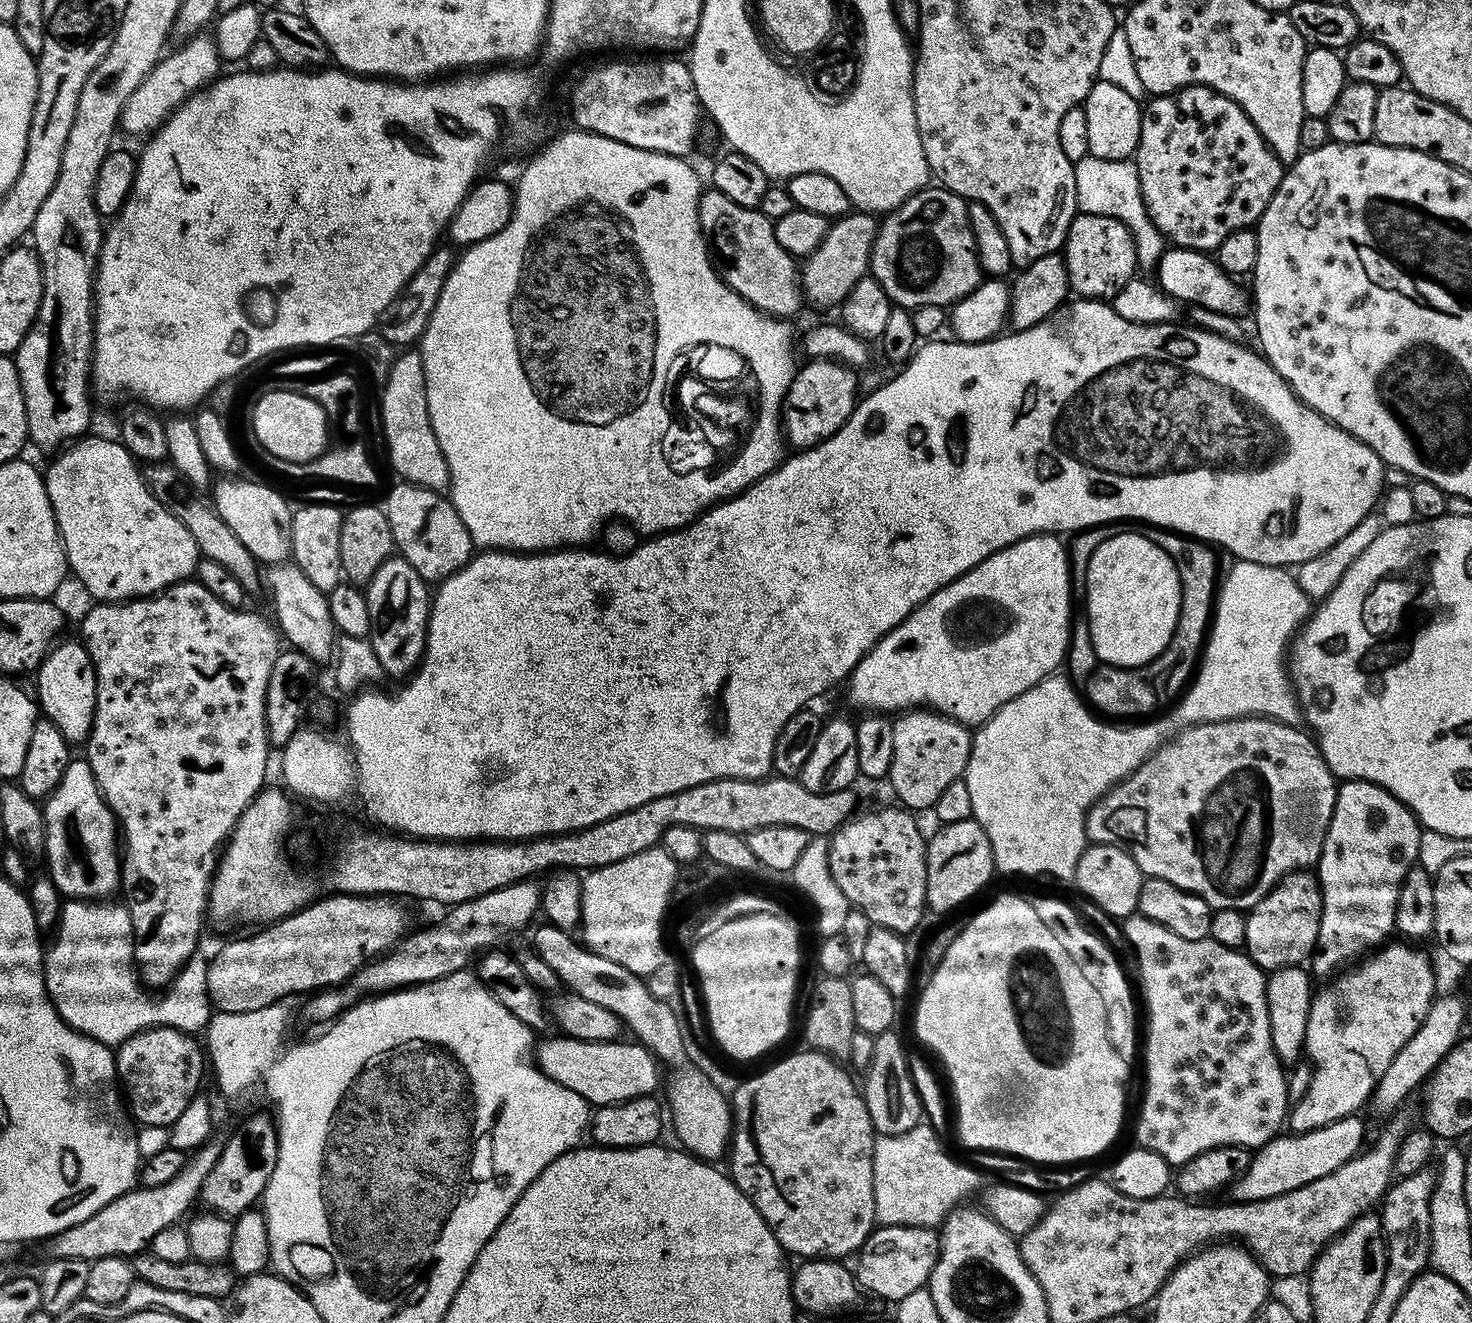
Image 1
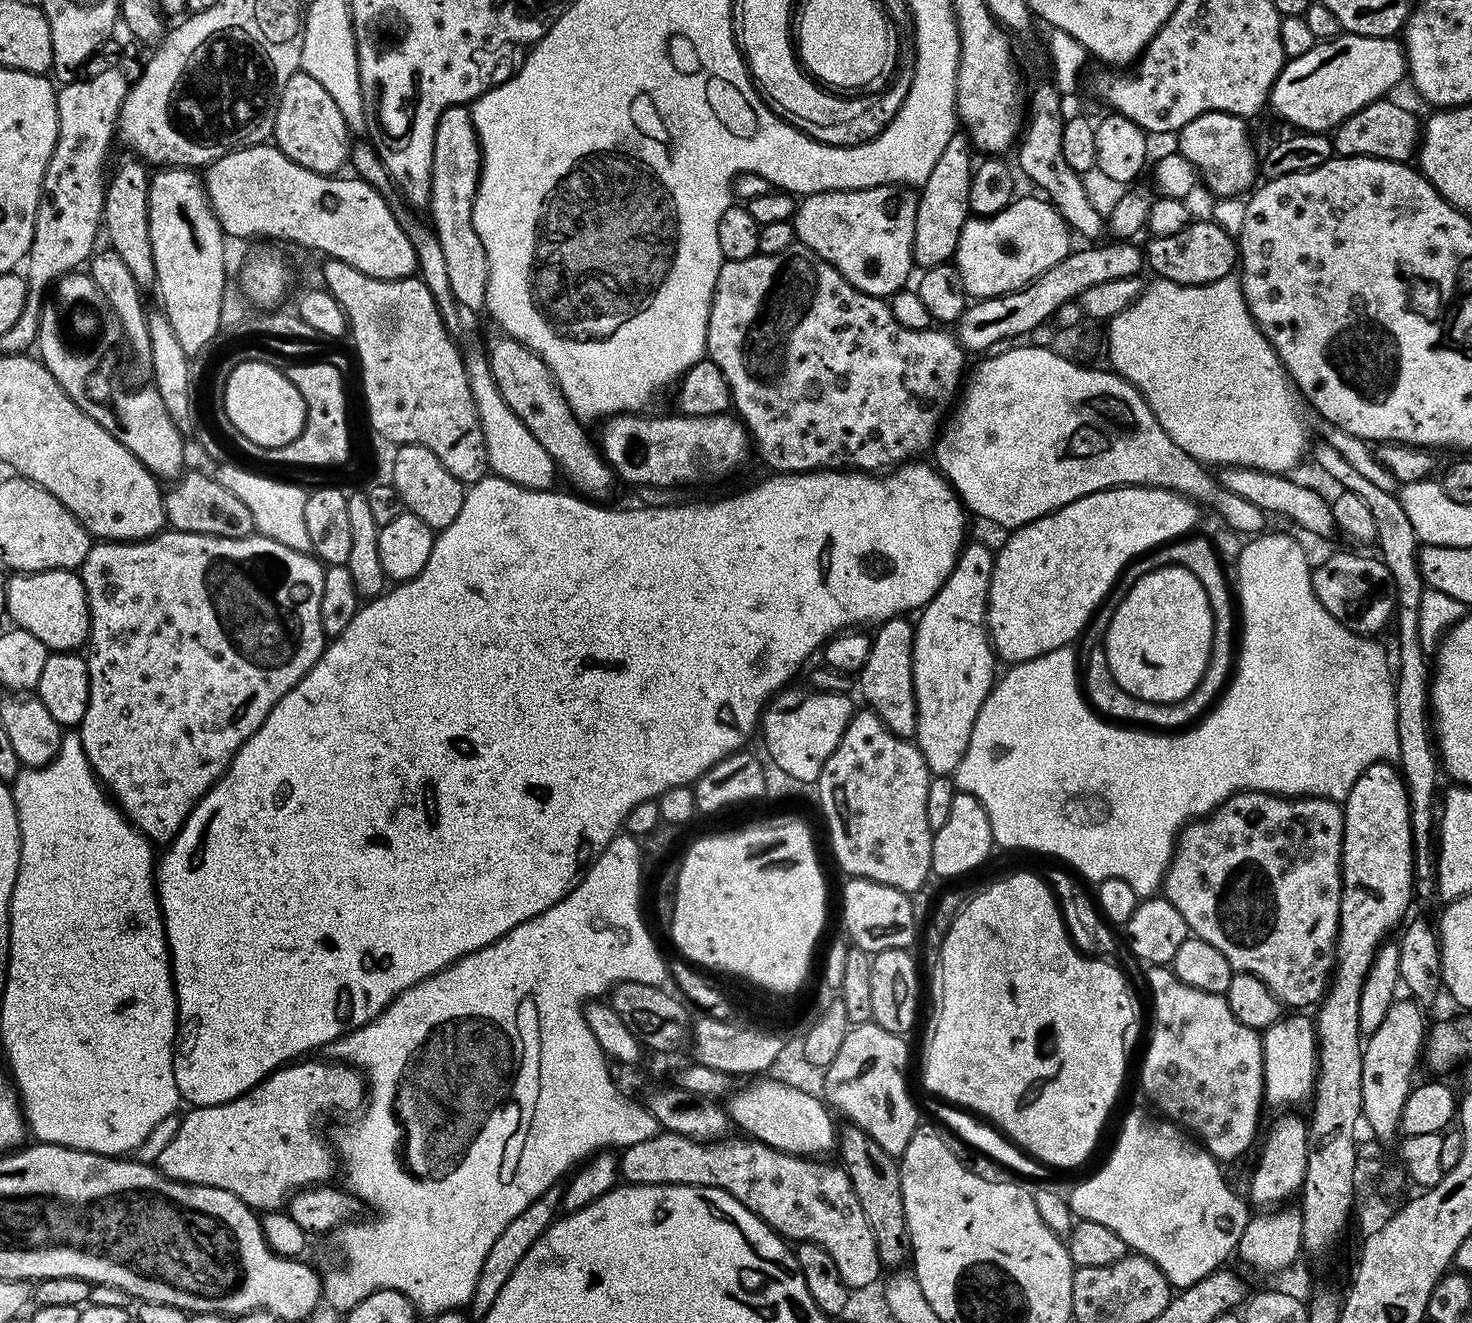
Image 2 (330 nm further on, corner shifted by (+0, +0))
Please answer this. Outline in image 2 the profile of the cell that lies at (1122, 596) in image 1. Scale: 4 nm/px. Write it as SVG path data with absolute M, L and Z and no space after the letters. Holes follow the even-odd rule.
M1155 568L1138 578L1122 598L1102 637L1102 647L1122 690L1146 702L1176 704L1205 679L1208 659L1214 656L1212 625L1210 602L1202 582L1185 568Z

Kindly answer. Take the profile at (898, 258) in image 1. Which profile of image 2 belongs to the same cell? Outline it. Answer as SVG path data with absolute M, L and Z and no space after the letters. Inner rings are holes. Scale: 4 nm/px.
M1039 195L1022 196L1013 199L1006 210L993 216L970 218L966 226L962 226L962 238L958 238L954 263L958 274L962 274L969 297L1017 292L1050 270L1054 262L1062 262L1062 258L1068 256L1070 229L1060 217L1059 210Z

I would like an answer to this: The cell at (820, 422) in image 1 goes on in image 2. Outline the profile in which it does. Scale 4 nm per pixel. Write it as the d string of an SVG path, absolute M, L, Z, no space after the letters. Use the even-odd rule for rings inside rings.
M622 412L619 416L609 416L603 421L604 429L598 435L598 447L604 454L604 461L611 466L613 472L621 481L628 484L649 484L652 488L672 488L675 484L700 484L703 480L720 480L723 476L728 476L739 464L744 464L748 460L748 448L750 452L750 433L745 427L743 420L732 414L721 414L719 416L648 416L652 414L641 414L638 412Z

